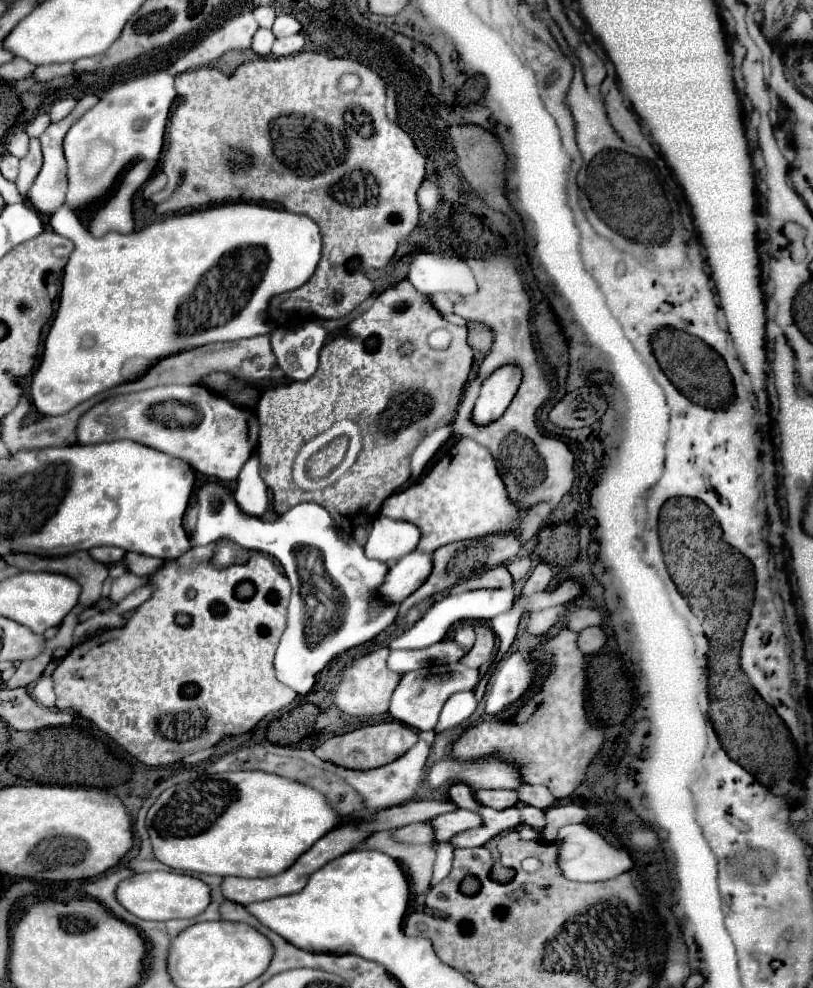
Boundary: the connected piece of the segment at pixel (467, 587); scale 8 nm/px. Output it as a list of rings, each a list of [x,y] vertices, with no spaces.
[[[499,565],[495,569],[489,569],[481,577],[475,577],[475,579],[469,579],[469,581],[455,585],[453,593],[473,591],[473,589],[503,589],[503,587],[511,587],[511,585],[513,585],[513,579],[511,579],[509,571],[503,565]]]

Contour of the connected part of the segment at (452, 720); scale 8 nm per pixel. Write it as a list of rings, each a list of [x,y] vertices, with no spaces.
[[[459,691],[459,693],[451,695],[441,711],[435,733],[441,733],[441,731],[453,729],[453,727],[459,727],[461,723],[465,723],[473,715],[475,705],[477,705],[477,701],[475,701],[473,691]]]

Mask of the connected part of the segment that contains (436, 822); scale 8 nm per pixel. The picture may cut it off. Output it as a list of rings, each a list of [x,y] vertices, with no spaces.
[[[457,809],[445,815],[437,815],[431,821],[427,821],[435,833],[435,843],[443,843],[449,841],[453,835],[465,831],[465,829],[473,829],[481,825],[479,815],[475,815],[473,811],[465,811],[465,809]]]

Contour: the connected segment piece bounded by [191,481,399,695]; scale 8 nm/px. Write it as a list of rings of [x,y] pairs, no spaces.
[[[207,481],[197,489],[197,505],[199,505],[199,515],[197,515],[195,533],[191,535],[191,547],[229,539],[245,549],[273,555],[283,565],[285,575],[291,581],[293,593],[289,603],[287,629],[281,635],[281,641],[275,653],[275,671],[277,671],[277,679],[283,685],[297,691],[299,695],[305,695],[307,691],[311,691],[311,687],[315,685],[315,675],[321,673],[337,655],[375,639],[381,631],[385,631],[395,621],[399,607],[379,603],[379,599],[375,599],[377,585],[383,583],[387,575],[385,571],[389,567],[385,563],[367,559],[363,553],[363,547],[351,535],[337,529],[337,525],[333,523],[325,507],[317,503],[299,503],[287,513],[283,513],[281,517],[273,521],[263,521],[261,517],[243,513],[233,497],[233,491],[217,481]]]

